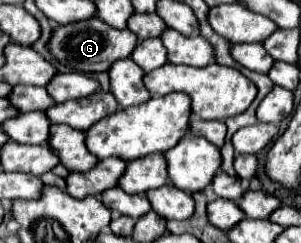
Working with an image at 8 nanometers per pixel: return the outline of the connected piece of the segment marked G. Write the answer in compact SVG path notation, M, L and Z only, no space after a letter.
M93 17L91 21L79 21L71 25L63 25L53 31L53 37L49 41L49 51L63 63L69 65L81 73L95 73L95 71L109 71L109 67L117 59L131 57L133 49L137 47L137 37L129 29L113 29L105 21Z

